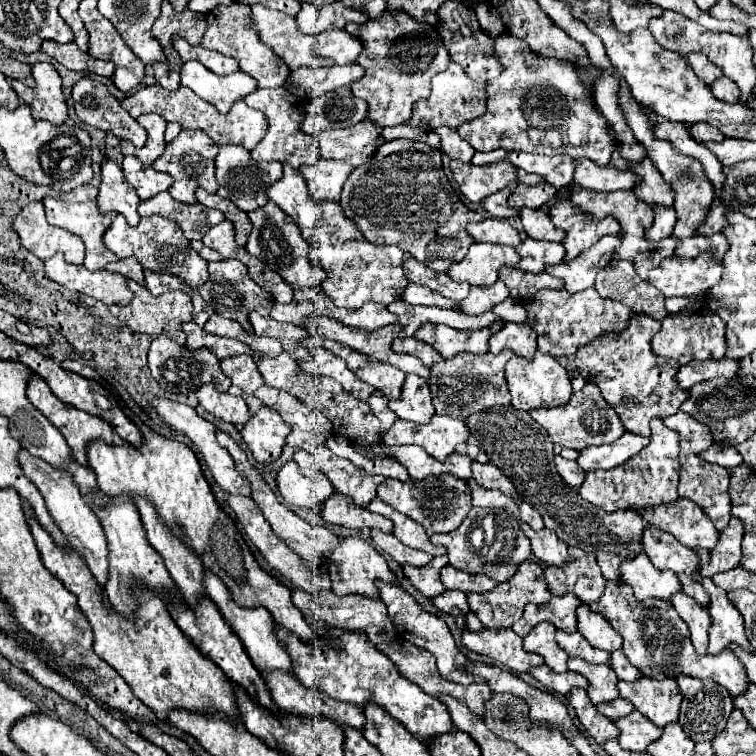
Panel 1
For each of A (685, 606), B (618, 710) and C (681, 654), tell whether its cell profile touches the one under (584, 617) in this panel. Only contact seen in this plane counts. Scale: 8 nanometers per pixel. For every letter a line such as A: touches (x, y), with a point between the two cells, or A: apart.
A: apart
B: apart
C: touches (609, 623)

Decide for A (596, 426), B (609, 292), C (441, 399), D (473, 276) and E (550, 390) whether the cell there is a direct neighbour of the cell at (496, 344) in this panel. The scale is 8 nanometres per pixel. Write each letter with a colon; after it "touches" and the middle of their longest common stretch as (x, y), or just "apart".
A: apart
B: apart
C: touches (501, 351)
D: apart
E: touches (524, 358)

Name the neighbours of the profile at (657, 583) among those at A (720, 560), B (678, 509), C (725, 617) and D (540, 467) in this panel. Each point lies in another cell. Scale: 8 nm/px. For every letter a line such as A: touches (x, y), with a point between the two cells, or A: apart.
A: apart
B: apart
C: apart
D: touches (626, 561)

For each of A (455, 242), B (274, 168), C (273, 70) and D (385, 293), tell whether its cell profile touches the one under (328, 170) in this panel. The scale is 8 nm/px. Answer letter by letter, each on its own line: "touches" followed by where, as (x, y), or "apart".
A: touches (344, 183)
B: apart
C: apart
D: touches (309, 190)

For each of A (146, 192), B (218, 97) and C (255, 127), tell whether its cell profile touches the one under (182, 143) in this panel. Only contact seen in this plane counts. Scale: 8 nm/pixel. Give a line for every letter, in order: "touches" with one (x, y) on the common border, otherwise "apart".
A: touches (165, 173)
B: apart
C: touches (205, 133)

